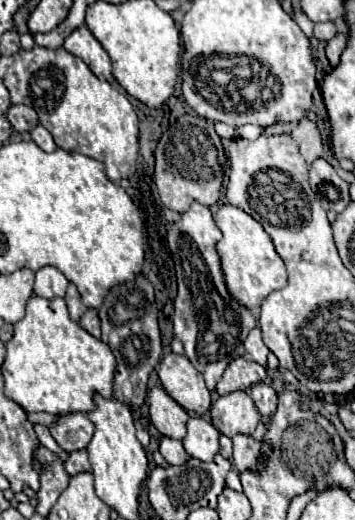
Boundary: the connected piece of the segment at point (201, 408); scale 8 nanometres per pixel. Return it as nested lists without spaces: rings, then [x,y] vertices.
[[[175,352],[163,356],[157,374],[167,394],[191,416],[201,416],[209,410],[211,394],[203,376],[193,368],[187,356]]]

